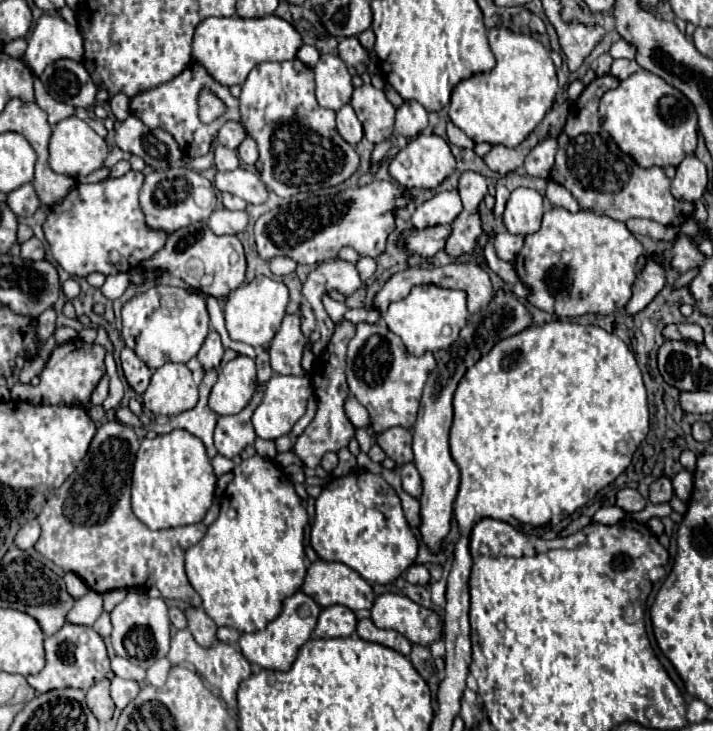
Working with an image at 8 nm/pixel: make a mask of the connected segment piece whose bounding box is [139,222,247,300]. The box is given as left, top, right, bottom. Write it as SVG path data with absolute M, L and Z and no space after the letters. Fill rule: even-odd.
M195 222L185 226L183 230L177 230L175 234L169 234L165 246L155 252L151 258L147 258L141 266L141 272L157 272L167 270L171 276L187 282L189 286L215 296L215 298L227 298L233 290L237 290L245 282L247 262L243 244L237 236L217 236L207 222Z

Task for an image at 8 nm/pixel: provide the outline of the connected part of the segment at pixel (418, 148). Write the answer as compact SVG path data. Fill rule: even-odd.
M419 134L405 148L401 148L389 162L389 174L405 188L435 188L455 170L455 158L449 144L435 134Z

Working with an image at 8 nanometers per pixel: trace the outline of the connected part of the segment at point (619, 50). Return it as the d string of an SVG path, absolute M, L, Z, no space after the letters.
M619 40L611 46L609 54L611 54L611 58L629 58L631 60L635 56L635 48L631 44L627 44L625 40Z

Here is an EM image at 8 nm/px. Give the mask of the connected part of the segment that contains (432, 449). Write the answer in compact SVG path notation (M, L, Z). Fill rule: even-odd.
M497 288L491 302L485 304L479 312L469 316L467 326L461 330L459 338L447 348L437 362L435 370L429 374L429 380L423 388L423 398L419 406L417 424L413 428L413 454L415 454L415 466L423 478L423 496L421 502L421 534L427 546L437 552L441 546L441 540L449 532L449 522L453 514L453 500L457 496L459 488L459 468L453 462L449 454L449 428L453 424L453 404L451 398L455 394L455 388L469 366L473 366L479 358L483 358L497 342L515 336L523 332L525 328L533 326L533 316L527 310L525 304L521 304L513 292L505 288Z

